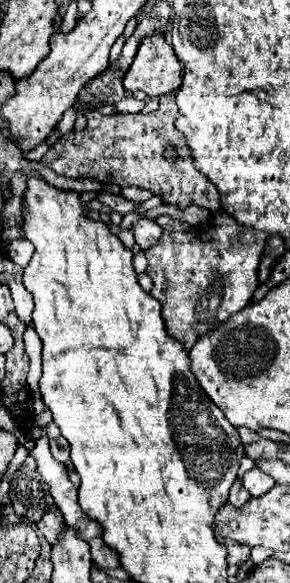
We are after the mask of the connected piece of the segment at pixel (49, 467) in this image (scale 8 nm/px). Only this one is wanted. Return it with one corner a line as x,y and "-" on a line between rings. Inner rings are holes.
41,426
41,438
35,440
33,456
37,460
39,474
47,482
49,492
51,492
57,508
61,510
63,518
65,518
65,524
69,528
75,528
83,540
91,540
91,538
101,536
101,526
95,520
89,520
85,516
85,512
79,508
77,486
73,486
73,482
69,480
67,466
51,456
49,436
47,436
45,426

